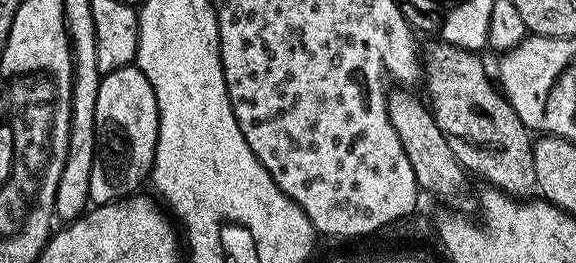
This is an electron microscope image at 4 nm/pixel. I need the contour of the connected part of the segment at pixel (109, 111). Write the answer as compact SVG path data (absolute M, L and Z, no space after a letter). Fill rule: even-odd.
M135 64L124 65L103 74L98 87L98 103L94 106L94 127L96 128L96 154L94 167L90 171L89 202L93 206L110 205L123 201L129 195L135 194L136 189L152 172L152 160L156 154L158 139L158 123L160 112L154 95L154 87L150 87L150 79Z

